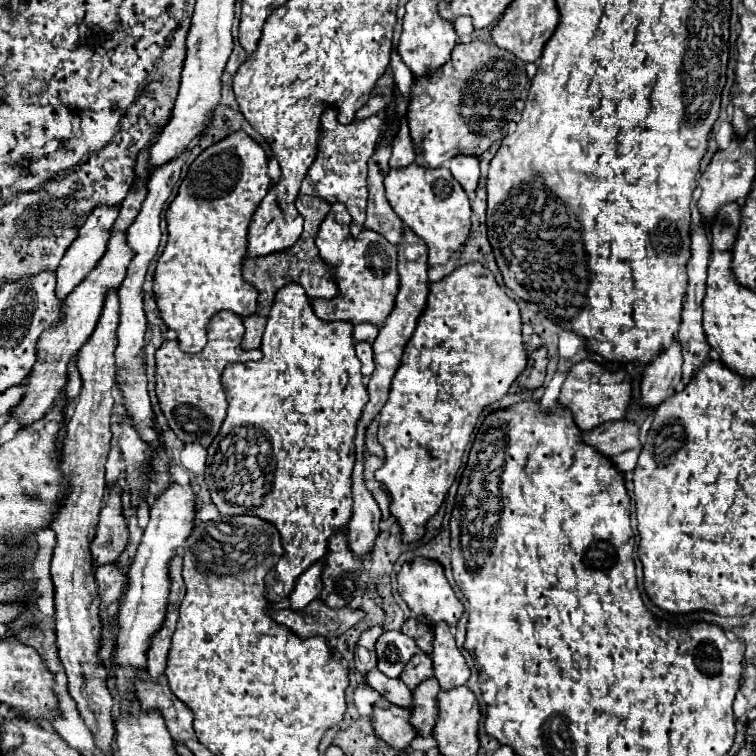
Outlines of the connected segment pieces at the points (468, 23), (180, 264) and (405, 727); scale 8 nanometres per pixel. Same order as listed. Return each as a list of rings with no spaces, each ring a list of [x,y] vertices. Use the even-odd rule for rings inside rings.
[[[460,16],[460,18],[456,18],[454,20],[454,30],[456,30],[456,34],[458,36],[470,36],[472,32],[474,32],[474,28],[472,28],[472,20],[468,20],[468,16],[464,18],[464,16]]]
[[[240,130],[212,144],[192,162],[178,196],[166,210],[168,244],[158,258],[152,292],[160,318],[176,332],[180,348],[188,354],[204,348],[206,324],[216,312],[230,310],[240,318],[256,312],[258,296],[242,278],[242,256],[248,246],[248,224],[268,186],[266,152]]]
[[[384,698],[376,700],[370,722],[374,726],[374,734],[400,752],[404,752],[416,738],[412,726],[408,724],[408,710],[388,704],[388,700]]]

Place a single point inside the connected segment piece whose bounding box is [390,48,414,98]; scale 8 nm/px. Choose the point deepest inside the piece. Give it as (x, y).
(403, 77)

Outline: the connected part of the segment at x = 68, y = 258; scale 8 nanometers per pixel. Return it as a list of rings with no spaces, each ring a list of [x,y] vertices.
[[[96,208],[88,216],[86,224],[78,232],[78,238],[66,250],[62,262],[60,262],[60,266],[56,270],[56,296],[60,300],[64,300],[86,278],[86,274],[98,264],[98,260],[104,256],[106,244],[108,244],[108,236],[110,236],[110,228],[112,228],[116,216],[118,216],[118,208]]]

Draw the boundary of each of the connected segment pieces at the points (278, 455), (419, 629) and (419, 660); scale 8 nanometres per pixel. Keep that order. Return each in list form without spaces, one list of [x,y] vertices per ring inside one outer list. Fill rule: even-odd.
[[[286,284],[276,292],[260,350],[264,354],[260,362],[230,364],[222,372],[228,416],[206,450],[204,486],[214,504],[216,500],[220,500],[220,504],[232,504],[228,518],[240,514],[258,516],[278,528],[284,556],[274,566],[274,572],[280,586],[266,590],[266,600],[278,604],[292,594],[298,576],[326,556],[328,538],[350,520],[350,474],[356,464],[354,436],[368,402],[368,392],[362,384],[360,362],[354,352],[352,326],[344,322],[322,324],[308,296],[304,296],[304,288],[298,284]]]
[[[406,620],[402,626],[402,632],[412,636],[422,652],[426,652],[426,654],[432,652],[432,630],[428,626],[424,626],[416,620]]]
[[[422,652],[412,656],[412,660],[406,664],[406,668],[400,674],[400,680],[410,690],[414,690],[420,682],[424,682],[428,678],[432,678],[432,662],[430,662],[430,656],[424,656]]]

